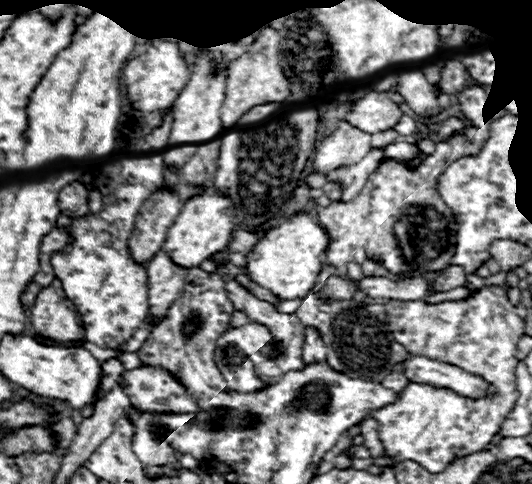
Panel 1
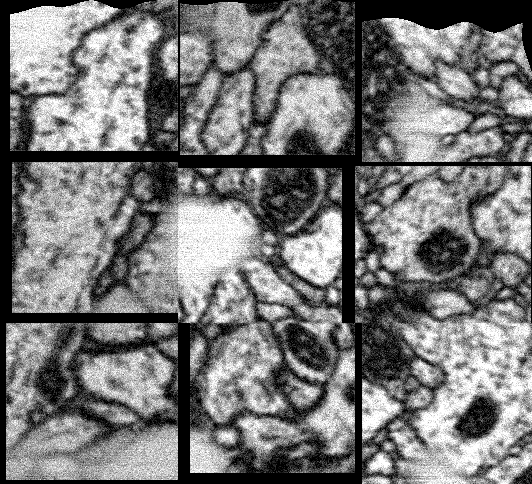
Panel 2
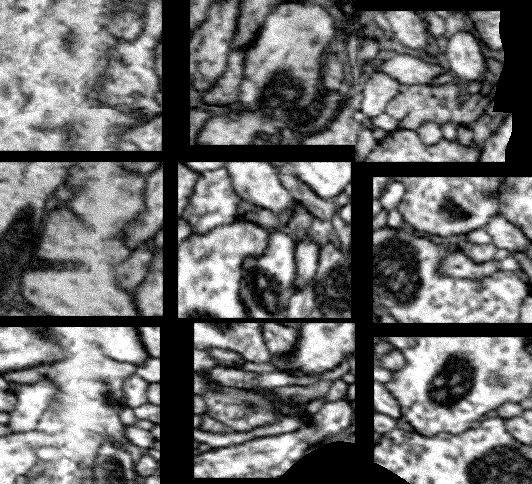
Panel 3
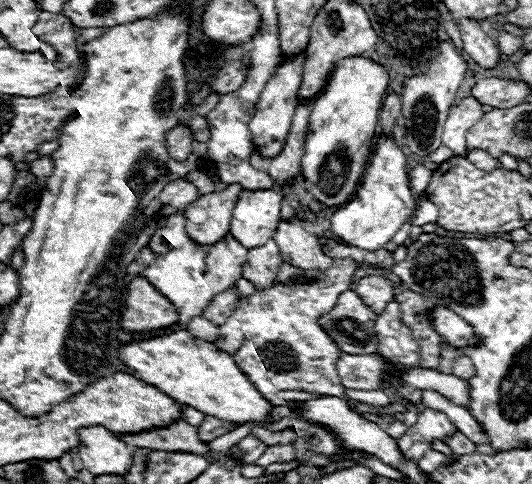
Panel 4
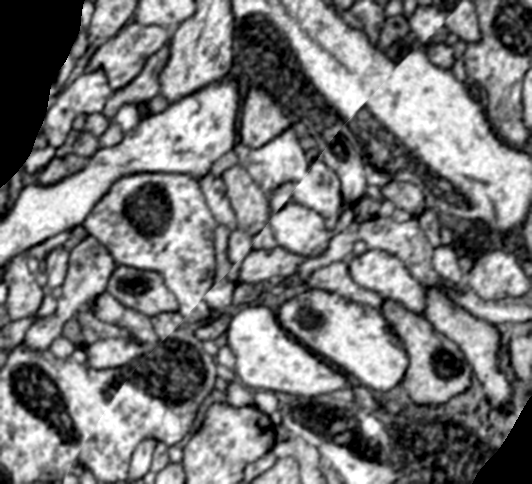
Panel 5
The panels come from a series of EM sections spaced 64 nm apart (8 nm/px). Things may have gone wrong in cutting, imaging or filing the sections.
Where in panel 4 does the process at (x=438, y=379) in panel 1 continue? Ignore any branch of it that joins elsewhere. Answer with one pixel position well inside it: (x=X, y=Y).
(x=453, y=329)

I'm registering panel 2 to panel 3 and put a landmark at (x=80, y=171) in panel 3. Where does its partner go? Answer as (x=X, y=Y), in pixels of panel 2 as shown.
(x=129, y=253)

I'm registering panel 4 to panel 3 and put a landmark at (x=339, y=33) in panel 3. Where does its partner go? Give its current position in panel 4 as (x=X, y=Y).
(x=400, y=85)

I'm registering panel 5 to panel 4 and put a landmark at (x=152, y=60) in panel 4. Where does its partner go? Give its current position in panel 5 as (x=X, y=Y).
(x=494, y=202)

